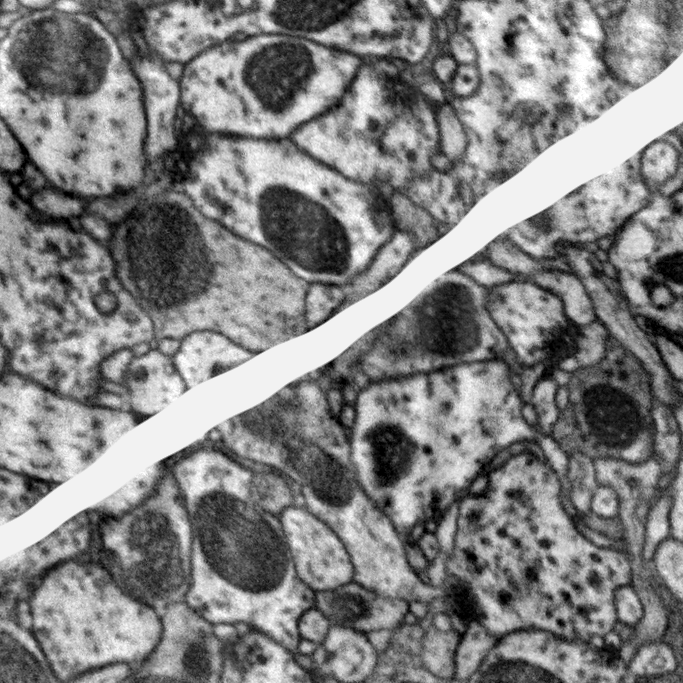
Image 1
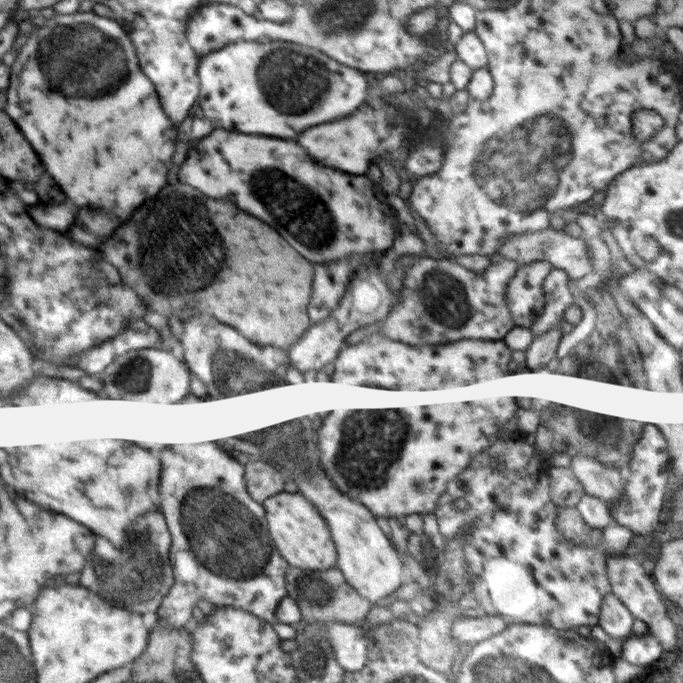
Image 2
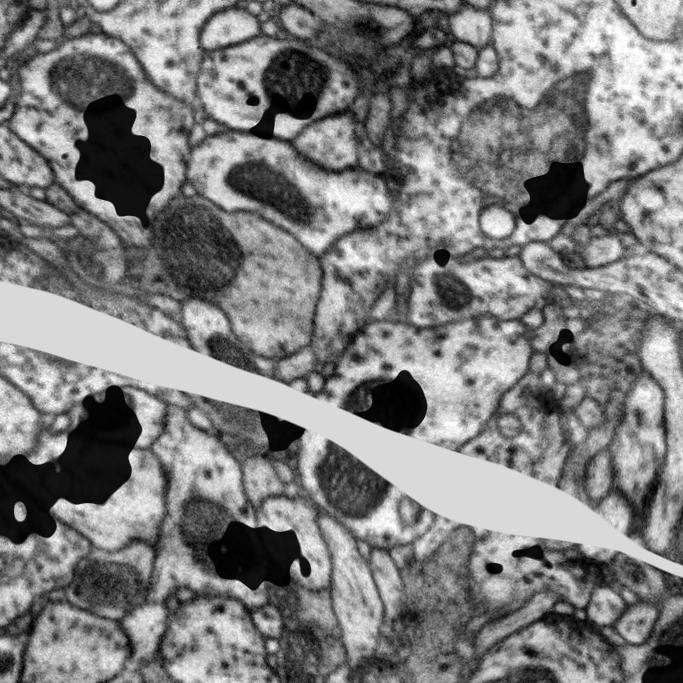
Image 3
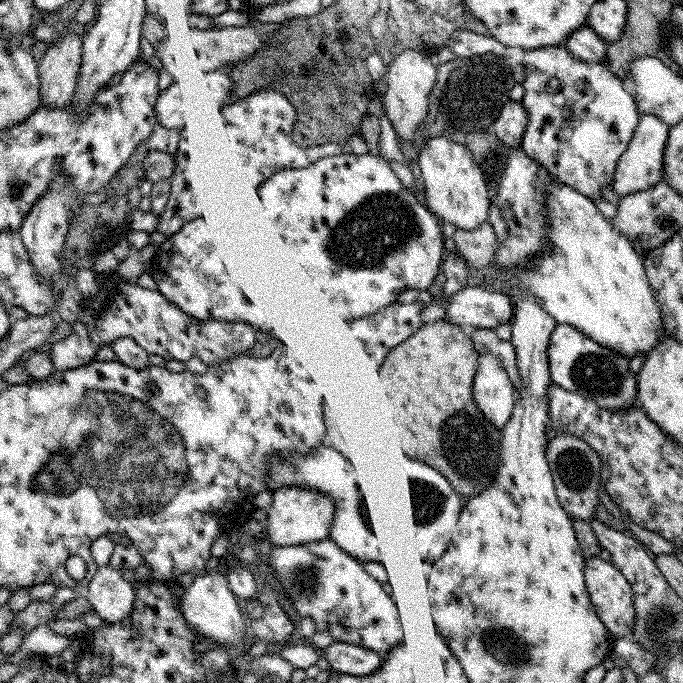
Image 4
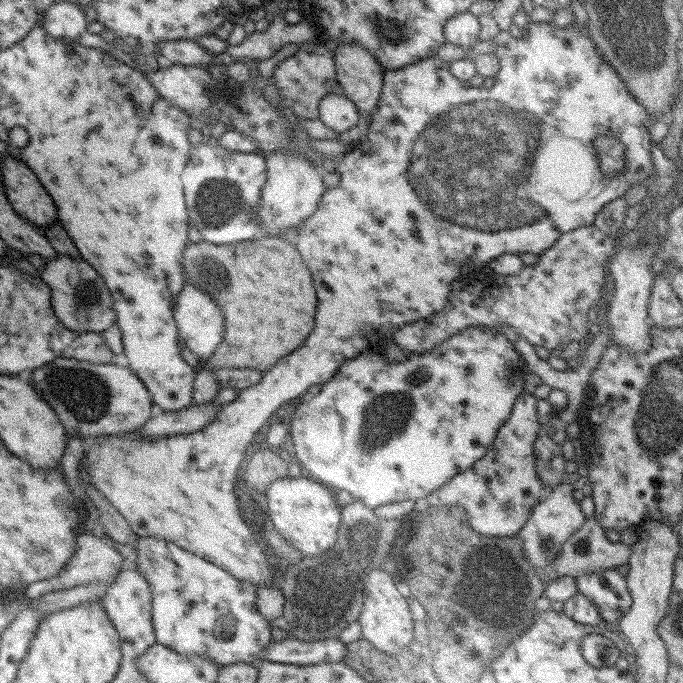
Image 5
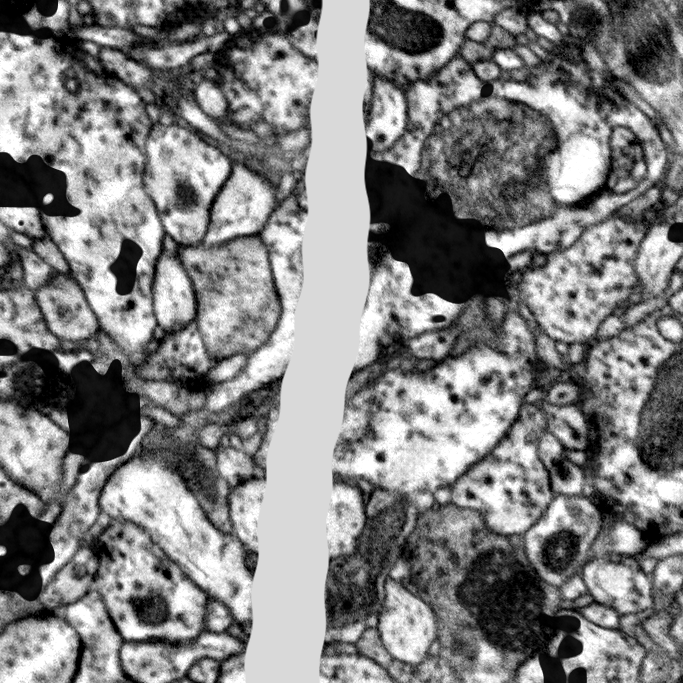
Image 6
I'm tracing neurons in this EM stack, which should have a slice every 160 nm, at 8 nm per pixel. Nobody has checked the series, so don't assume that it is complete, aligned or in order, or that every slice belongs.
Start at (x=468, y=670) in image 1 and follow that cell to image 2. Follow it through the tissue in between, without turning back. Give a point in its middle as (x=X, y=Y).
(x=468, y=630)

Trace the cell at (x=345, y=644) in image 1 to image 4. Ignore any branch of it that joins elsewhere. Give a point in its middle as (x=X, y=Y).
(x=462, y=43)

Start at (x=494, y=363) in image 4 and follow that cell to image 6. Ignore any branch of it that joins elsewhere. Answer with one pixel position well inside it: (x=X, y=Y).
(x=174, y=305)

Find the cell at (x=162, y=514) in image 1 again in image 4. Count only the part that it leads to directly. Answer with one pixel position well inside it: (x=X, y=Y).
(x=650, y=218)

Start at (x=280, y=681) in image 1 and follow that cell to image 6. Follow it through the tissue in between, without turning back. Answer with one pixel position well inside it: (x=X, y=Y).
(x=147, y=597)

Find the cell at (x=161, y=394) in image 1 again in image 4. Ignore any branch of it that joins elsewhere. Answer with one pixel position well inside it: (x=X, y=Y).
(x=575, y=362)

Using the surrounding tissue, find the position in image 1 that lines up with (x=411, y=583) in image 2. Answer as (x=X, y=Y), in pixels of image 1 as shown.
(x=426, y=597)

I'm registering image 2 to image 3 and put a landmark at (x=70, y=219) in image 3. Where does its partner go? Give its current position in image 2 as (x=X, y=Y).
(x=61, y=228)

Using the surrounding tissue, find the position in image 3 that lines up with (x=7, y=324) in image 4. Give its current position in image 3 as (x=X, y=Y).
(x=654, y=228)

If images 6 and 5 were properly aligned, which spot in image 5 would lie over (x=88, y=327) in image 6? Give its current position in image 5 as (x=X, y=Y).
(x=104, y=328)

